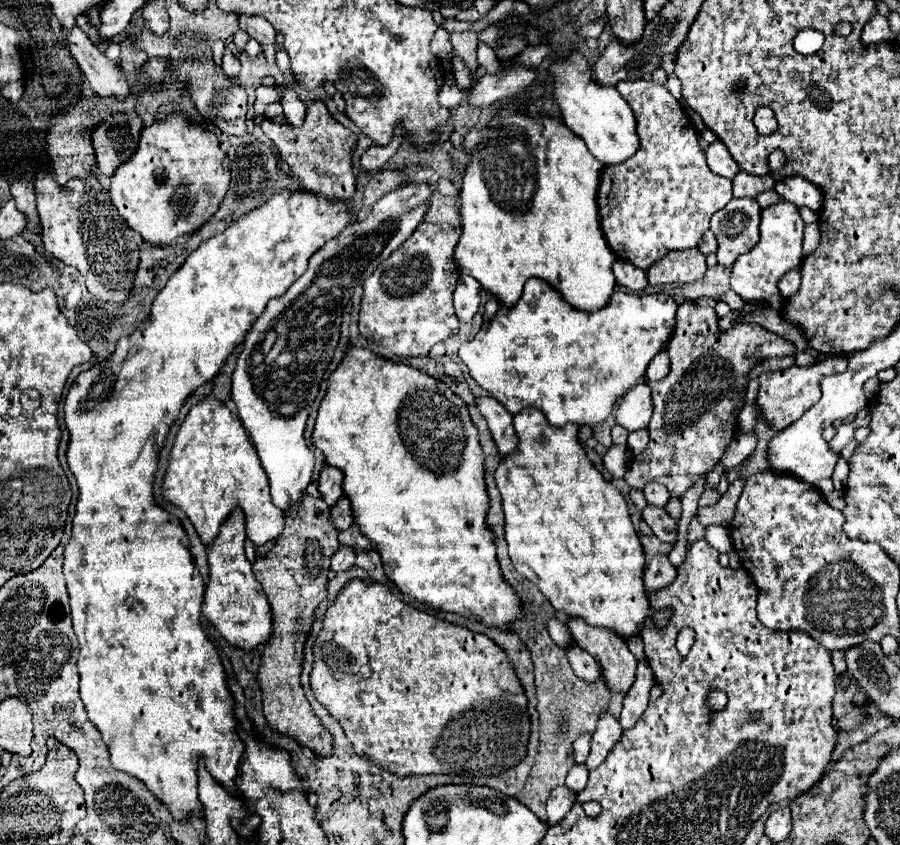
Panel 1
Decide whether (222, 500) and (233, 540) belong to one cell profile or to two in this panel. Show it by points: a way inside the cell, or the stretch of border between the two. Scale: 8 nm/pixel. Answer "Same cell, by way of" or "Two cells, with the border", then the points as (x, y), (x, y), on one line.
Two cells, with the border (207, 546), (211, 546), (212, 541), (219, 535), (219, 528), (222, 526), (222, 523), (235, 509), (242, 510), (245, 513), (247, 540)

